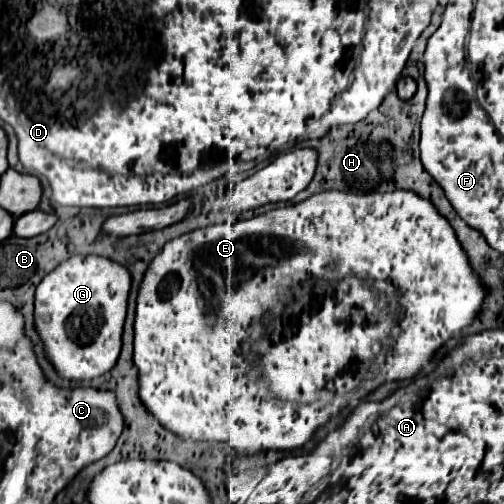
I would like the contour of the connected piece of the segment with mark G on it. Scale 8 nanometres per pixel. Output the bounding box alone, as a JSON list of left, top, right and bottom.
[36,254,130,380]

